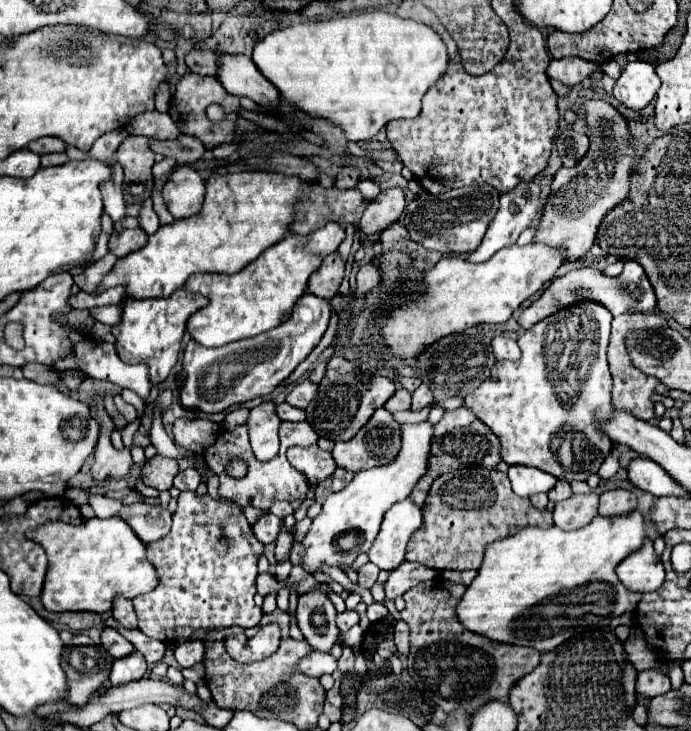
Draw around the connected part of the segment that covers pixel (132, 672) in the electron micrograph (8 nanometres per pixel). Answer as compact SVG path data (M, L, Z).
M131 652L125 658L113 660L113 668L111 668L109 678L111 678L111 684L117 686L117 684L127 684L127 682L139 680L145 676L145 672L147 672L147 662L145 662L143 654Z

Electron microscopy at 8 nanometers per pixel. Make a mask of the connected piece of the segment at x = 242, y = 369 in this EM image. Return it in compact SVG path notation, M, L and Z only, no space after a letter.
M305 292L293 306L293 314L289 316L289 320L285 320L283 324L275 326L269 332L263 332L259 336L253 338L245 338L245 340L237 340L225 346L217 346L217 348L207 348L197 344L195 340L191 340L185 346L183 352L183 372L185 372L185 384L181 390L181 404L189 410L201 410L205 414L219 414L229 410L231 406L239 406L239 404L247 404L259 396L271 394L285 378L289 378L293 374L293 370L311 354L311 350L319 344L321 336L327 330L331 318L331 304L329 300L317 298L309 292Z

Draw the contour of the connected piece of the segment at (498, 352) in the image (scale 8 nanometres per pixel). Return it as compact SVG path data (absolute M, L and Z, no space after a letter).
M497 336L497 338L493 338L491 348L493 348L493 354L497 360L519 360L521 358L521 350L519 350L517 342L511 338Z

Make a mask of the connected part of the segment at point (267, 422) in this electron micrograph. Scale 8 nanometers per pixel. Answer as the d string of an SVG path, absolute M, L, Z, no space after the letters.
M263 402L249 412L247 428L249 428L249 440L253 446L253 454L257 460L267 462L277 456L279 424L281 424L281 420L273 412L273 402Z

